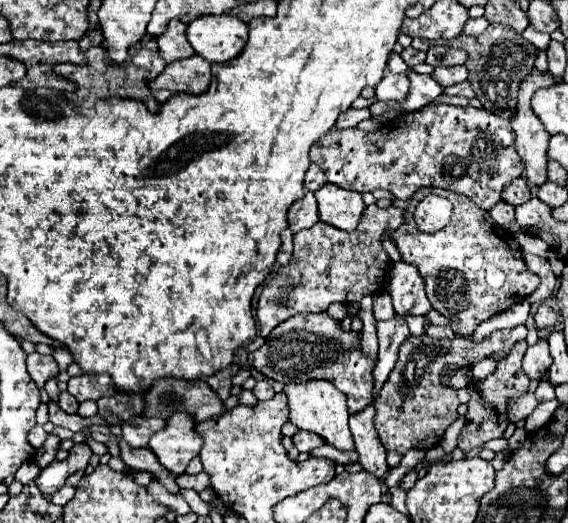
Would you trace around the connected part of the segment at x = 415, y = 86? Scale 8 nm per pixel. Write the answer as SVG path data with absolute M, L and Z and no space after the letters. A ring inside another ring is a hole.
M408 69L410 73L410 91L406 95L406 99L402 103L380 103L380 105L370 105L370 111L374 117L378 117L384 111L416 111L422 109L424 105L432 103L438 95L442 95L442 87L430 77L430 75L422 75L416 73L412 69Z

